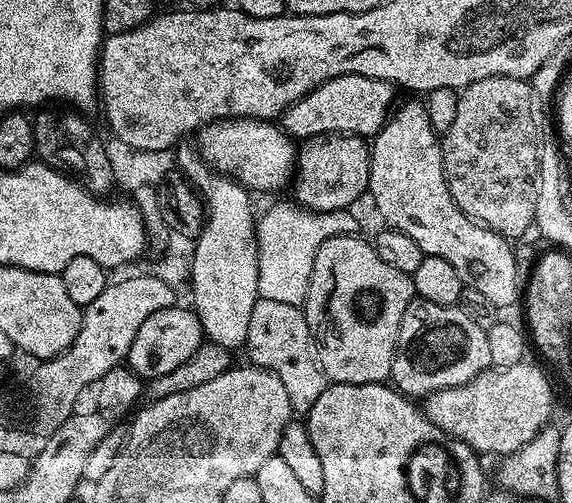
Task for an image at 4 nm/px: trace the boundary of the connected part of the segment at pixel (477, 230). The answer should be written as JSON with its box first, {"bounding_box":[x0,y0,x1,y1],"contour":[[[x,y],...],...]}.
{"bounding_box":[369,98,521,310],"contour":[[[409,98],[406,104],[398,103],[394,107],[390,117],[376,136],[372,137],[369,157],[371,158],[371,170],[369,171],[369,191],[375,196],[376,205],[379,206],[380,213],[386,219],[388,227],[399,230],[403,234],[407,234],[407,238],[411,238],[415,242],[419,242],[419,250],[423,250],[427,256],[438,256],[439,258],[447,258],[447,262],[451,262],[451,266],[455,266],[455,270],[459,270],[459,278],[462,285],[479,290],[479,294],[487,297],[487,302],[491,302],[498,310],[505,310],[508,304],[518,303],[519,293],[521,292],[517,283],[515,283],[516,262],[514,245],[505,237],[500,236],[497,232],[492,232],[490,228],[486,228],[483,224],[476,224],[471,218],[467,218],[463,214],[463,210],[459,210],[459,206],[455,206],[455,202],[449,193],[449,187],[445,181],[445,171],[443,170],[443,158],[441,157],[441,141],[439,133],[431,126],[431,118],[427,118],[427,110],[424,103],[417,98]]]}

